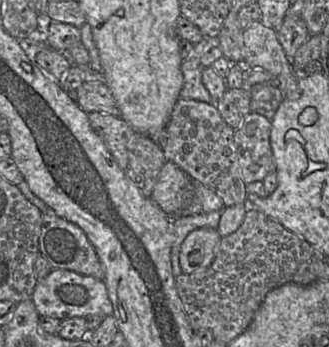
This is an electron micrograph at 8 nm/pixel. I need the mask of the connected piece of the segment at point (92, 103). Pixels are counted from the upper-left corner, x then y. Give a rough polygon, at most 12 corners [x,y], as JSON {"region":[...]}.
{"region":[[84,82],[74,100],[87,114],[120,116],[104,83]]}

